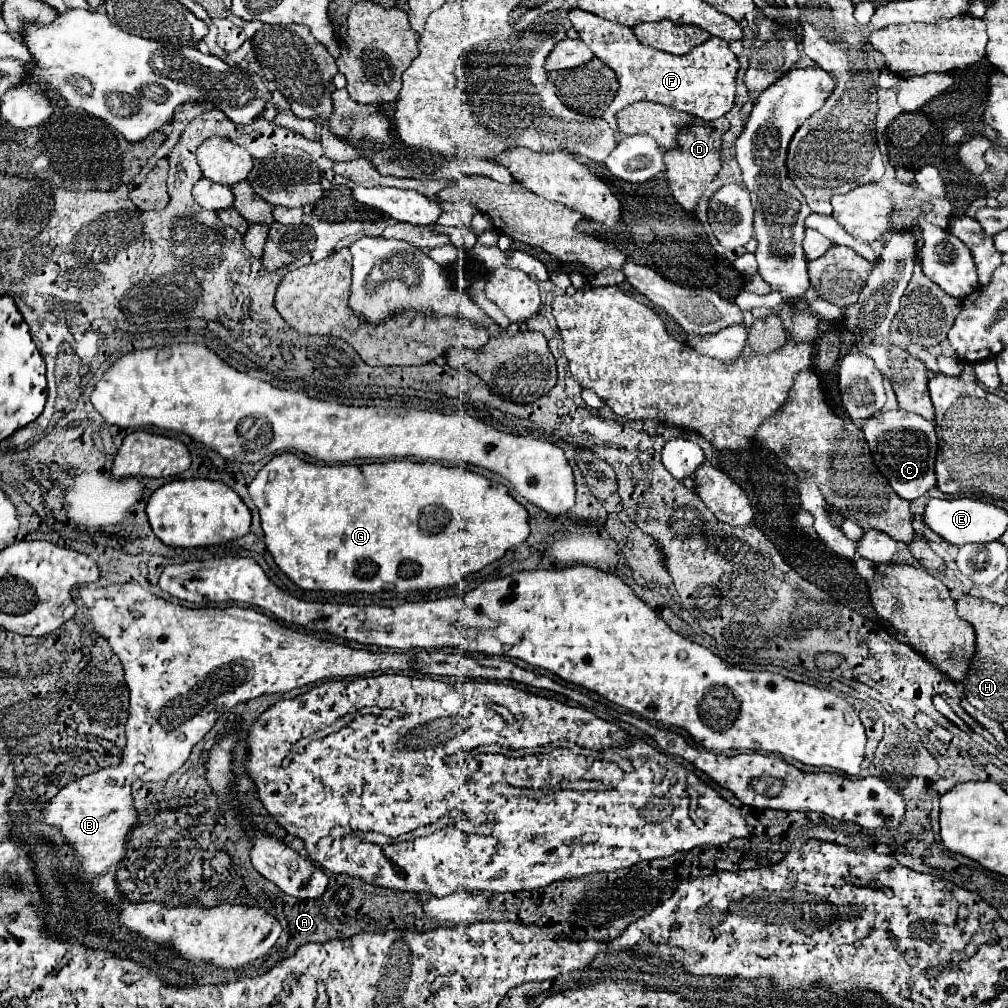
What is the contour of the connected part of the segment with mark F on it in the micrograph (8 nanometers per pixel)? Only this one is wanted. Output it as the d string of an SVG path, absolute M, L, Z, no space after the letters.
M573 9L569 13L569 19L585 45L593 51L593 55L617 75L619 91L613 103L603 113L603 119L609 123L609 127L613 127L613 131L617 131L617 111L637 101L661 103L665 107L697 115L703 121L715 121L733 107L735 75L739 69L739 61L731 53L727 41L711 37L687 55L669 55L653 47L645 47L629 27L601 19L593 13Z

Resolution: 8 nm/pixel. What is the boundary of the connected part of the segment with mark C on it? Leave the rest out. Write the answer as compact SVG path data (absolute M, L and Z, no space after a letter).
M893 409L869 417L863 423L863 433L877 469L885 475L885 479L901 499L913 501L935 485L933 469L937 457L937 437L931 421L915 413Z

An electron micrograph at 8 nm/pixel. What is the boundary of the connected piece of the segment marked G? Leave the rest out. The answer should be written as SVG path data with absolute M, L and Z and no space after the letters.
M293 453L275 455L249 485L249 495L259 509L261 527L265 533L267 549L271 551L277 567L301 589L329 591L329 593L379 593L379 591L425 591L457 583L461 577L481 571L489 563L501 559L511 547L523 543L529 535L527 511L517 503L505 485L495 485L479 473L457 465L417 463L417 461L387 461L387 463L363 463L363 465L313 465L299 459Z

